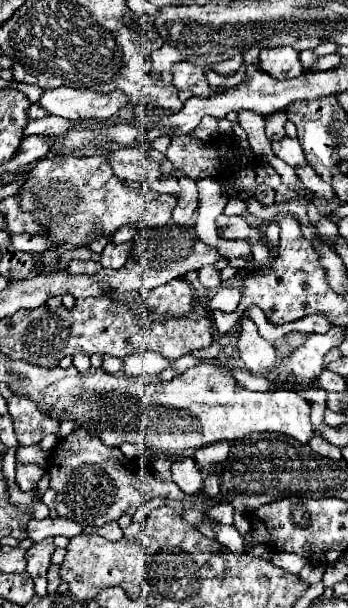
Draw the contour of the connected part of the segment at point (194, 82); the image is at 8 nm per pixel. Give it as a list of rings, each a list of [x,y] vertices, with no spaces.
[[[180,61],[172,65],[172,85],[178,91],[192,91],[196,97],[208,99],[218,91],[218,87],[210,85],[206,79],[206,69],[190,63],[190,61]]]

